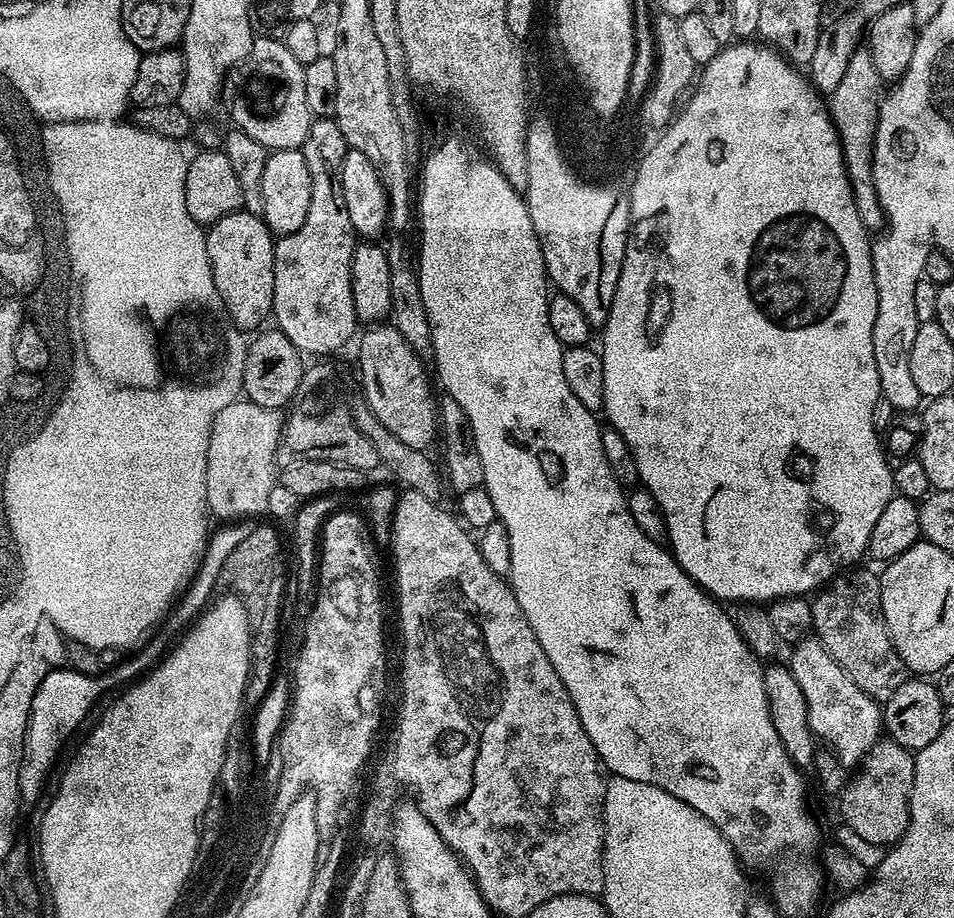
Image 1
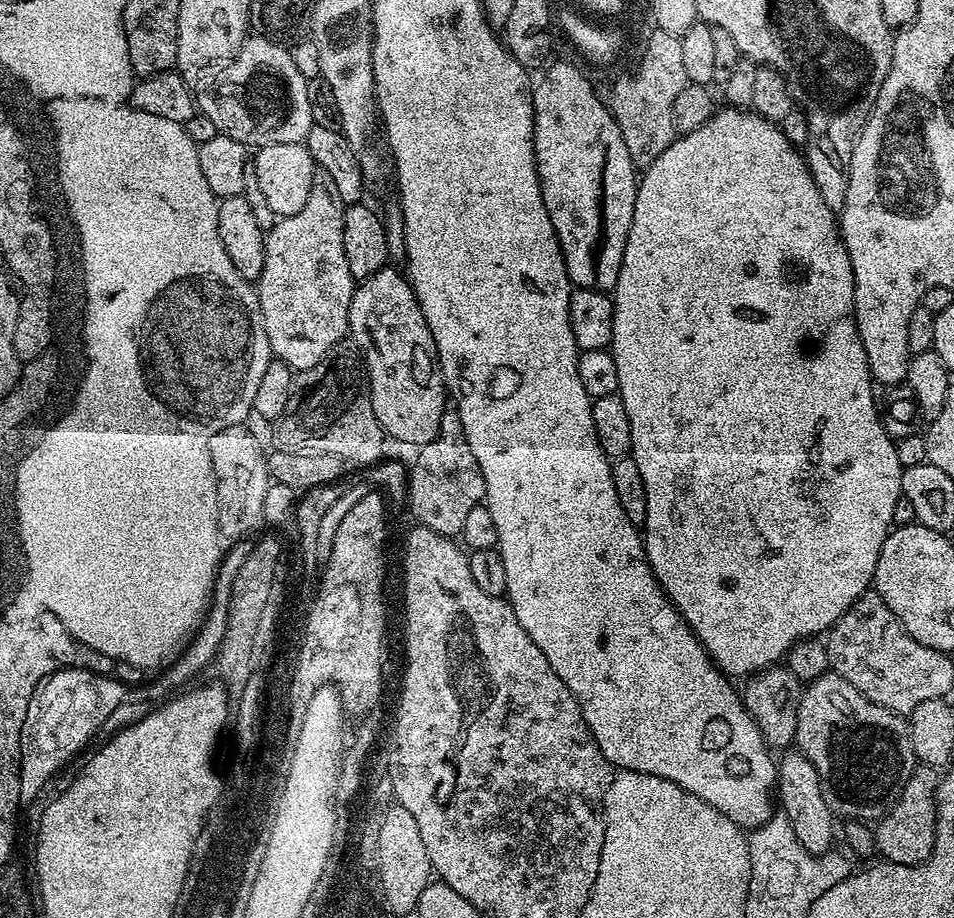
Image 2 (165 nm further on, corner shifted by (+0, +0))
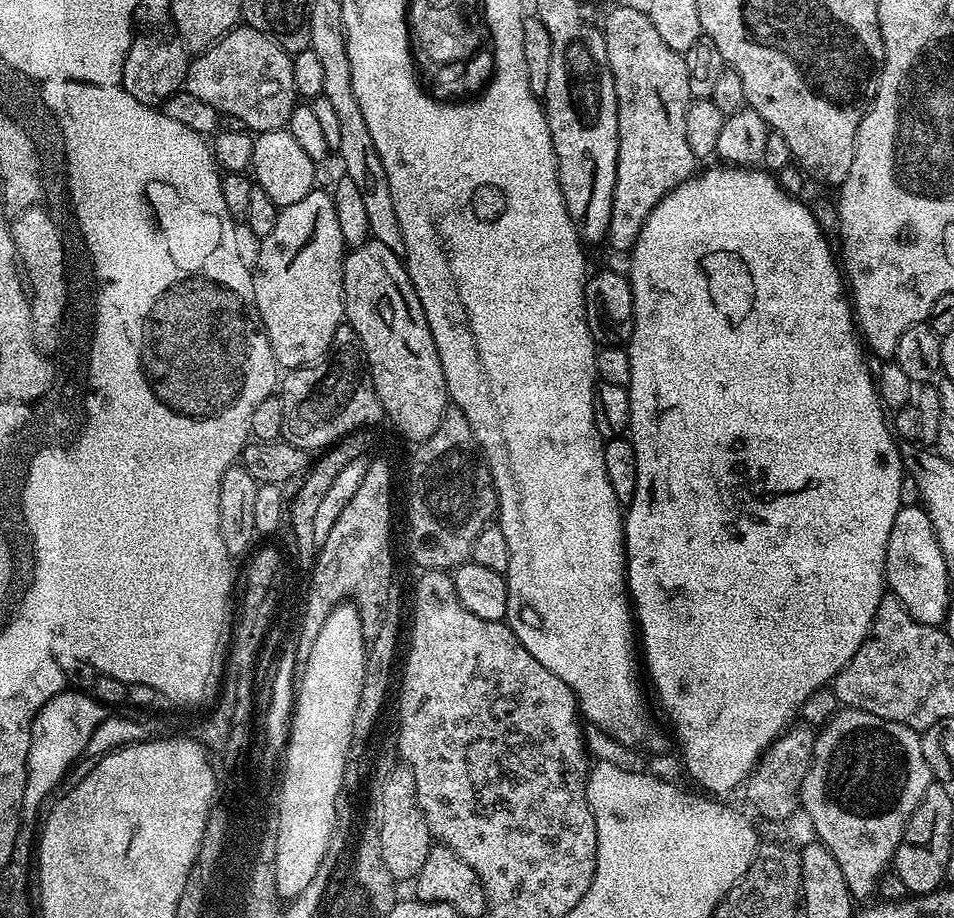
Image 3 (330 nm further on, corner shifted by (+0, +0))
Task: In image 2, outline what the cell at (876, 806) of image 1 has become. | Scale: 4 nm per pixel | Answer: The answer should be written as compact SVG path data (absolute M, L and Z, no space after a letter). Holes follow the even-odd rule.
M918 766L904 783L895 804L875 825L876 851L889 864L921 864L934 850L936 837L936 786L935 768Z

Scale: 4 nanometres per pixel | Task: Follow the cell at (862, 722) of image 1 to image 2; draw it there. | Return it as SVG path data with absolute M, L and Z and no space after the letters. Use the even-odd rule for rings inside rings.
M831 670L823 672L801 691L794 744L818 772L822 794L833 817L844 820L879 821L895 804L904 783L918 767L910 742L907 719L870 702L858 690L854 690L854 686L846 682L846 678Z

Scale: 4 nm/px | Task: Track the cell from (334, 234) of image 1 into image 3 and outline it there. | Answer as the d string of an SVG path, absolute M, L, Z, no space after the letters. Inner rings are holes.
M314 190L302 198L302 202L294 202L294 206L286 206L280 209L278 222L274 222L274 230L270 230L268 236L259 241L260 253L254 260L254 271L252 281L254 282L254 302L258 306L260 320L264 324L264 333L268 335L268 340L272 344L272 352L276 356L277 365L281 369L291 370L293 368L303 368L316 361L324 359L328 348L332 345L332 339L337 330L345 323L344 318L344 258L346 255L346 245L342 238L342 230L338 227L338 214L334 214L334 202L331 191Z

